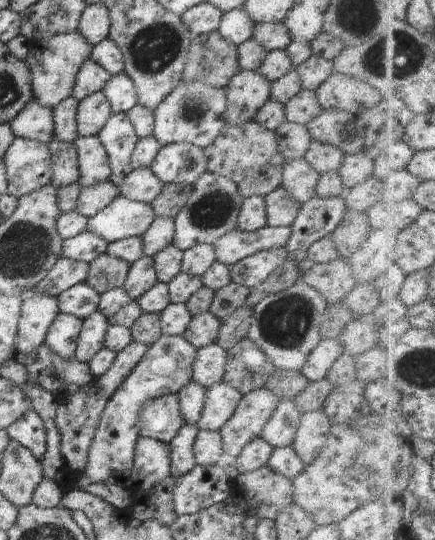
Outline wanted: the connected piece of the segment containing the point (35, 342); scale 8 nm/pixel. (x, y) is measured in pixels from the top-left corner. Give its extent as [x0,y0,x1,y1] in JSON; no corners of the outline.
[17,290,59,353]

